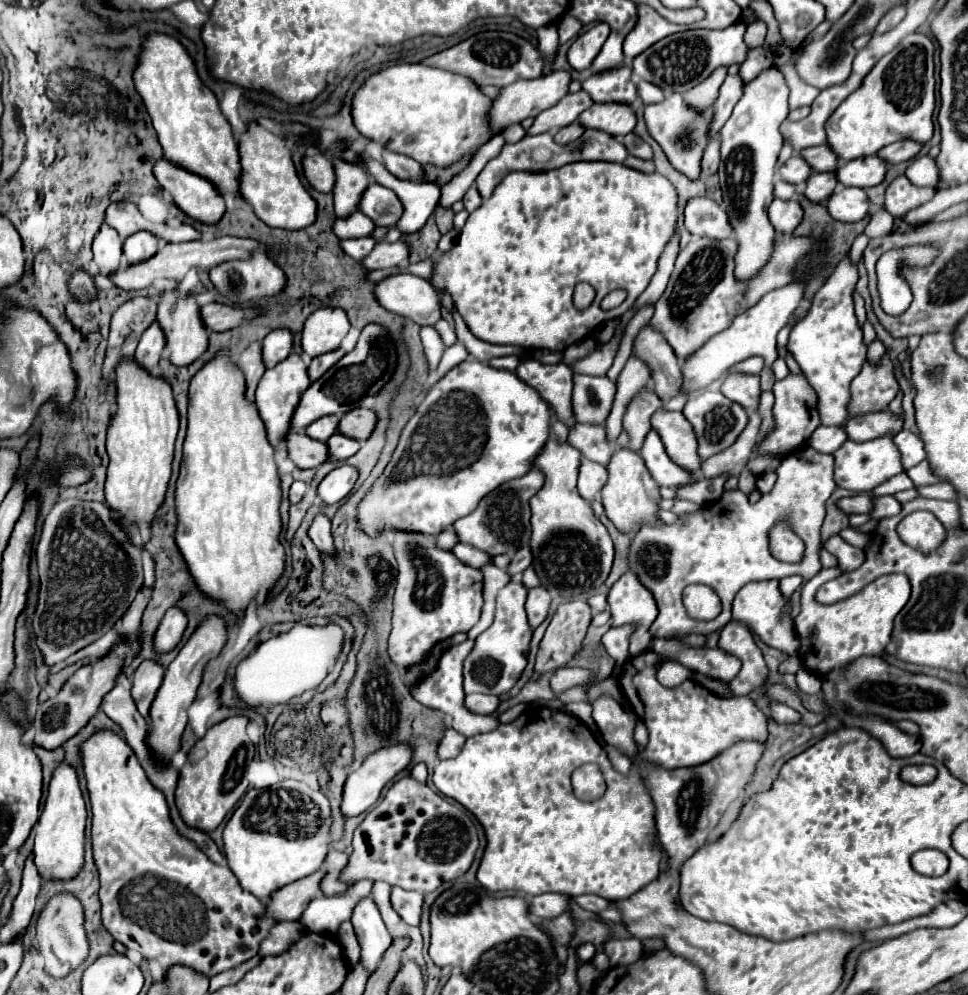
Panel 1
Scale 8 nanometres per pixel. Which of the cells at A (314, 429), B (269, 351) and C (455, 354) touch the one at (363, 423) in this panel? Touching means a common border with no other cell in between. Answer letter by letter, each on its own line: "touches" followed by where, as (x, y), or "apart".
A: touches (338, 423)
B: apart
C: apart

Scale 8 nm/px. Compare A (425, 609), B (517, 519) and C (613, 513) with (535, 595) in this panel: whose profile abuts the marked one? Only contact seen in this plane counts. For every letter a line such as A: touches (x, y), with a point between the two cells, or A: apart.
A: apart
B: apart
C: apart

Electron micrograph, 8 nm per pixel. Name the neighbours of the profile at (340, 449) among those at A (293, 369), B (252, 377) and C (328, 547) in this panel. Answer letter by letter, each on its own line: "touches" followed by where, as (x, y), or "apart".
A: apart
B: apart
C: apart

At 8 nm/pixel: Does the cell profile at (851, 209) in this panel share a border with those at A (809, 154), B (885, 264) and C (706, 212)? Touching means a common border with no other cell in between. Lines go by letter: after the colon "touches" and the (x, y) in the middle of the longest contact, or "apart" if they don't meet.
A: apart
B: apart
C: apart

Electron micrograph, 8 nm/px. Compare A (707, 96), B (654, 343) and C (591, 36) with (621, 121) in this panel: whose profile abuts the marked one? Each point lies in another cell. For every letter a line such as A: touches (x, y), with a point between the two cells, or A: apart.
A: apart
B: apart
C: apart

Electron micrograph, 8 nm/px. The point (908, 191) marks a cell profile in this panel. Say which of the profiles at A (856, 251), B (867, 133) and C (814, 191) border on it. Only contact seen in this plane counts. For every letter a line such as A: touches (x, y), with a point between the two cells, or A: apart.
A: apart
B: apart
C: apart

